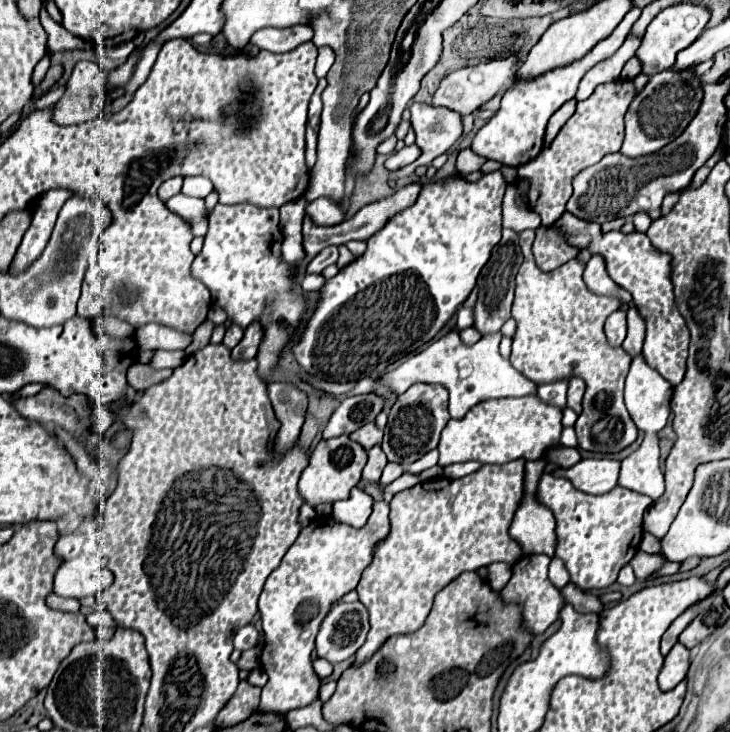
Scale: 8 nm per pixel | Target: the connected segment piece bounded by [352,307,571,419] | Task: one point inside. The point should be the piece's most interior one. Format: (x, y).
(471, 373)

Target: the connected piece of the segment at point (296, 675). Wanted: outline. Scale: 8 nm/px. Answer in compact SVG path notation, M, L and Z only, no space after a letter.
M386 502L374 504L374 512L360 530L334 522L332 518L316 518L300 532L282 558L282 564L268 576L258 602L266 634L260 664L268 674L268 682L262 688L260 712L286 714L294 708L310 706L318 698L320 678L312 668L310 656L320 622L334 600L340 600L346 592L358 586L362 572L372 562L374 544L386 538L388 530Z

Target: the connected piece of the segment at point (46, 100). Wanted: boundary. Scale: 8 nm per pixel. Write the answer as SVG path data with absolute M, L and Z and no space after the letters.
M62 86L48 92L46 95L42 96L35 102L33 108L26 114L26 116L30 114L30 112L33 112L34 110L42 110L55 104L62 97L65 91L66 87Z

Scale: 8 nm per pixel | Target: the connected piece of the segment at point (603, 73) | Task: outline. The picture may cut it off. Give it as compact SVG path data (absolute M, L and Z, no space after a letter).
M628 36L626 42L624 42L624 46L618 48L618 52L616 52L614 56L606 58L604 62L600 62L600 64L596 64L592 70L588 70L586 76L584 76L582 82L580 82L576 100L588 98L588 96L594 92L594 88L596 88L598 84L618 80L618 78L620 78L620 72L622 72L622 66L626 64L628 58L634 56L634 52L636 52L638 46L640 46L640 38Z

